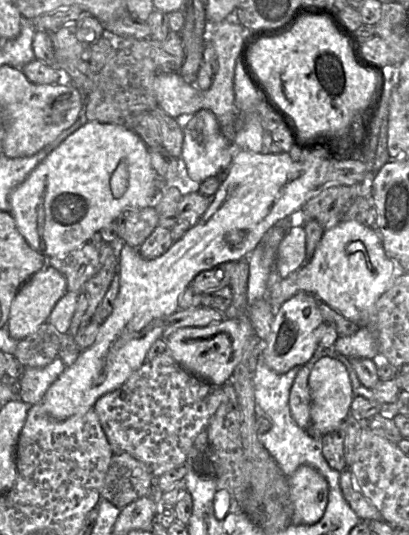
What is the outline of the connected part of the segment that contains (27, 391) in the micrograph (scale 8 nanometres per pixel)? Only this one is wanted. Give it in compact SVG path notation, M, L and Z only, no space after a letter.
M59 357L43 368L26 368L18 380L18 399L28 405L40 404L48 388L65 368Z

